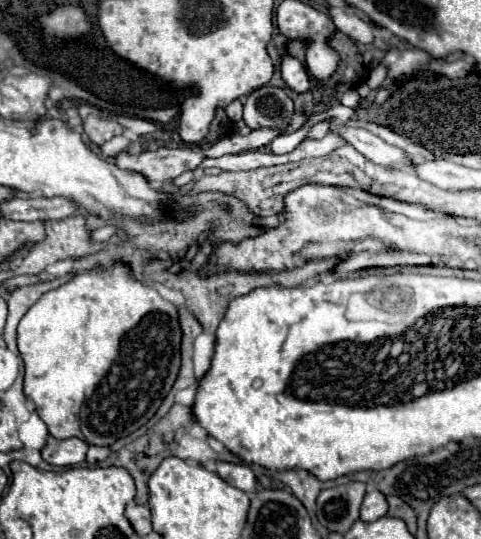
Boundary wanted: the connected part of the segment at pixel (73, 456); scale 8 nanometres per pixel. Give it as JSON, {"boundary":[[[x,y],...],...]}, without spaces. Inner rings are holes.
{"boundary":[[[49,437],[47,445],[41,451],[41,457],[55,467],[73,467],[85,461],[87,443],[81,439],[55,439]]]}

